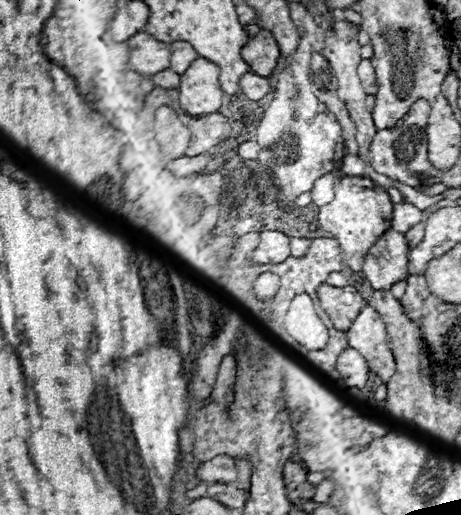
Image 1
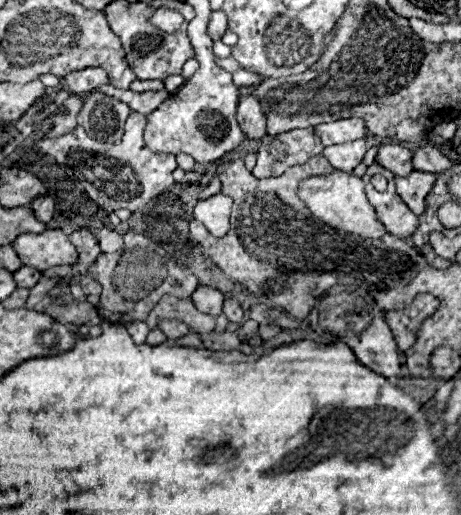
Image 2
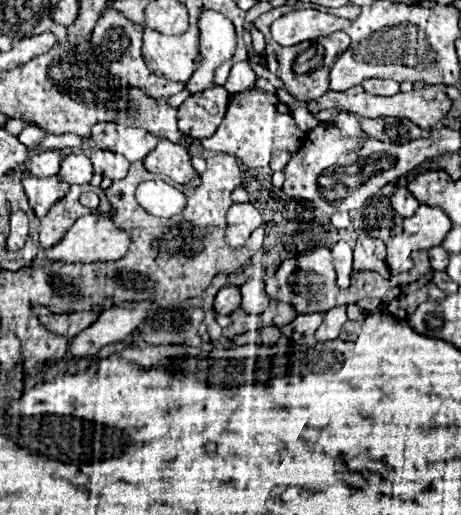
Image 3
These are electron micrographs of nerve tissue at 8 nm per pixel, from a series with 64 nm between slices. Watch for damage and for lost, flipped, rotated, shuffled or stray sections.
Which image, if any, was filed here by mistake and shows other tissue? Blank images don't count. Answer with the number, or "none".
none

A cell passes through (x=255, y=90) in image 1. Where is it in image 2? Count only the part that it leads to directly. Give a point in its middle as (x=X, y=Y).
(x=43, y=206)

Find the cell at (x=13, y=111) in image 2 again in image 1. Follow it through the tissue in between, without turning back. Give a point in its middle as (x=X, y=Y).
(x=341, y=47)

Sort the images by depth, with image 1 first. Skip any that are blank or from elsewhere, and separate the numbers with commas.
1, 3, 2

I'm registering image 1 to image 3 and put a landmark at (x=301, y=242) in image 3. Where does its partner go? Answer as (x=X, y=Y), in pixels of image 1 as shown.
(x=232, y=196)

